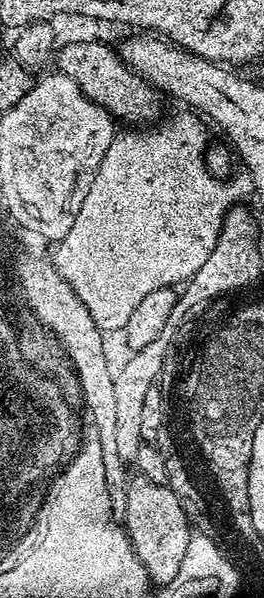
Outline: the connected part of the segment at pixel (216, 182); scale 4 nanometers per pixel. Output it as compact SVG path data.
M182 113L186 114L163 117L157 124L145 128L123 129L126 131L123 134L121 131L112 140L68 236L53 247L54 267L64 280L68 280L103 332L125 331L128 320L132 320L132 312L140 308L144 296L160 288L174 288L190 281L216 247L225 214L248 194L243 179L242 183L237 176L223 180L211 174L206 164L207 123L197 113Z

